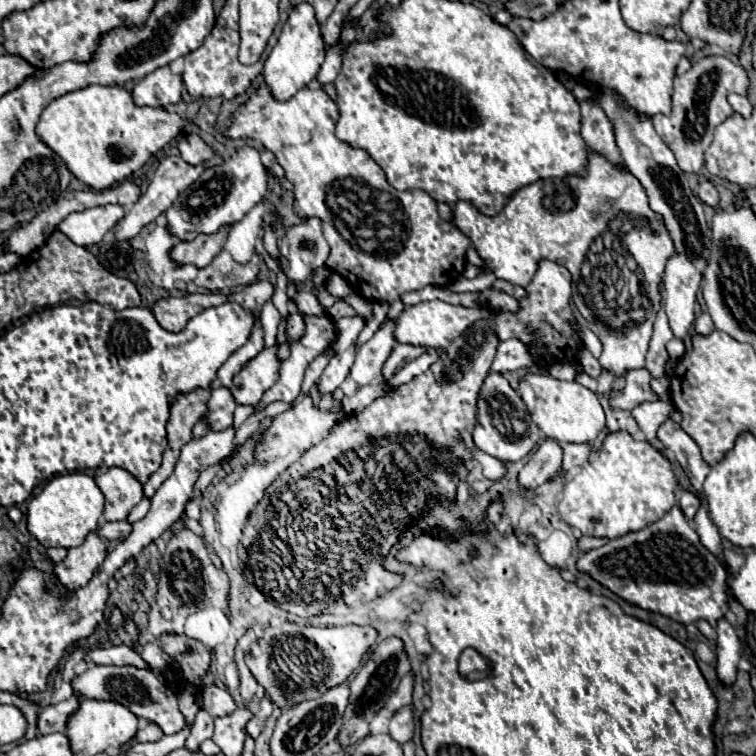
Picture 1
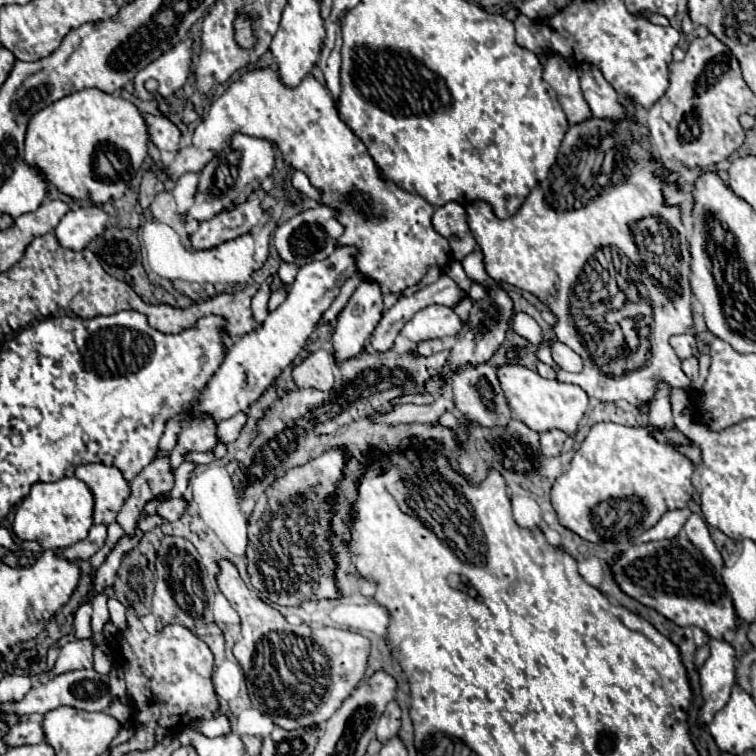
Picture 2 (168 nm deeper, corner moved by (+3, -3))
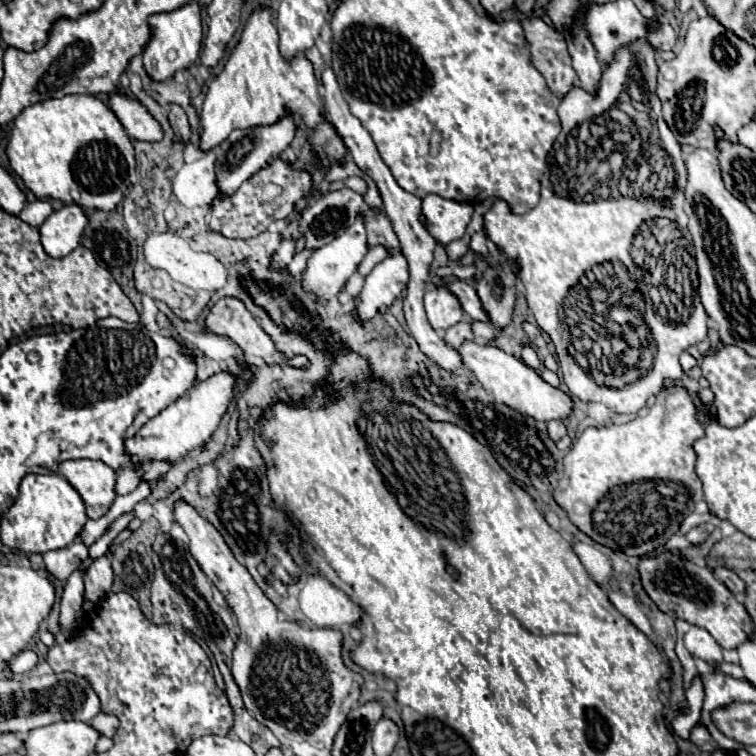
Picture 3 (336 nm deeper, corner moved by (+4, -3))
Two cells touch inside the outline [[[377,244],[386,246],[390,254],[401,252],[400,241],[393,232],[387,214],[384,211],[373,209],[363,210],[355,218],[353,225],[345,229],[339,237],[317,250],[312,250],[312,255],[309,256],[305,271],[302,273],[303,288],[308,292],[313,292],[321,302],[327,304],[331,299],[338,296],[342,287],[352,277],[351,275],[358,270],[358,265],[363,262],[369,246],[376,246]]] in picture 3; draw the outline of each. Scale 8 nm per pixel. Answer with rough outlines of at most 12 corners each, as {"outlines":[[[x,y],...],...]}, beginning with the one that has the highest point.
{"outlines":[[[363,210],[368,245],[401,252],[384,211]],[[365,218],[312,250],[303,288],[327,304],[369,246]]]}

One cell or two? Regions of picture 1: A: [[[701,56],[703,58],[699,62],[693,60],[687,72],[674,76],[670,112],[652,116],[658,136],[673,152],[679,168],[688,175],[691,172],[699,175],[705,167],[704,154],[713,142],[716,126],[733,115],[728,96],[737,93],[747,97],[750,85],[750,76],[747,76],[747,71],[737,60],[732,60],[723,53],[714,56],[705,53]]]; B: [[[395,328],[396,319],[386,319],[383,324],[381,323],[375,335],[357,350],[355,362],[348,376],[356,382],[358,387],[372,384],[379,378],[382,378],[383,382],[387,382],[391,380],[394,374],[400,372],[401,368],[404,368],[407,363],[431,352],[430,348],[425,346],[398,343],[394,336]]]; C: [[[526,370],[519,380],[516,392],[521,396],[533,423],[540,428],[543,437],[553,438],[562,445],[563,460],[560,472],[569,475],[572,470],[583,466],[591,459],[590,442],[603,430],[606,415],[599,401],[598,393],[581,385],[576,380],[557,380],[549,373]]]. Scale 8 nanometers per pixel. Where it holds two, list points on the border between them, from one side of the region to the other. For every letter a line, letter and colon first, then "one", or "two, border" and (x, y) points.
A: one
B: two, border (397, 342), (382, 365), (380, 370), (381, 377)
C: two, border (588, 443), (563, 442), (561, 444)

